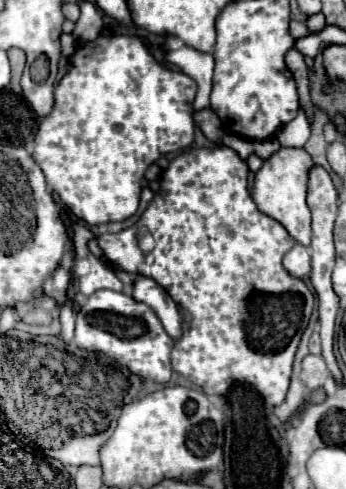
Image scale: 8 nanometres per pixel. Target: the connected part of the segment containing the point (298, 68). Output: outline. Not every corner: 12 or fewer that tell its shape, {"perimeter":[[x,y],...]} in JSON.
{"perimeter":[[291,48],[285,56],[293,72],[301,108],[311,122],[309,74],[305,56]]}

